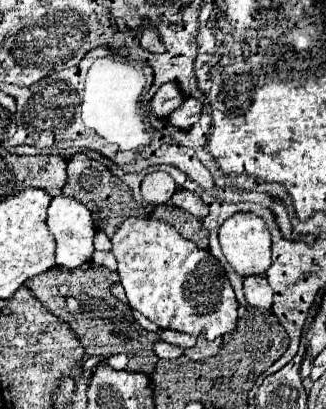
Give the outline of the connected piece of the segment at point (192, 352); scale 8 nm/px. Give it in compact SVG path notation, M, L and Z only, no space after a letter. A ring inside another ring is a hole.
M201 337L201 339L197 341L197 345L191 347L191 349L185 349L183 355L189 357L191 361L203 361L203 359L213 357L219 349L221 349L221 339L217 339L217 341L205 341L205 339Z

